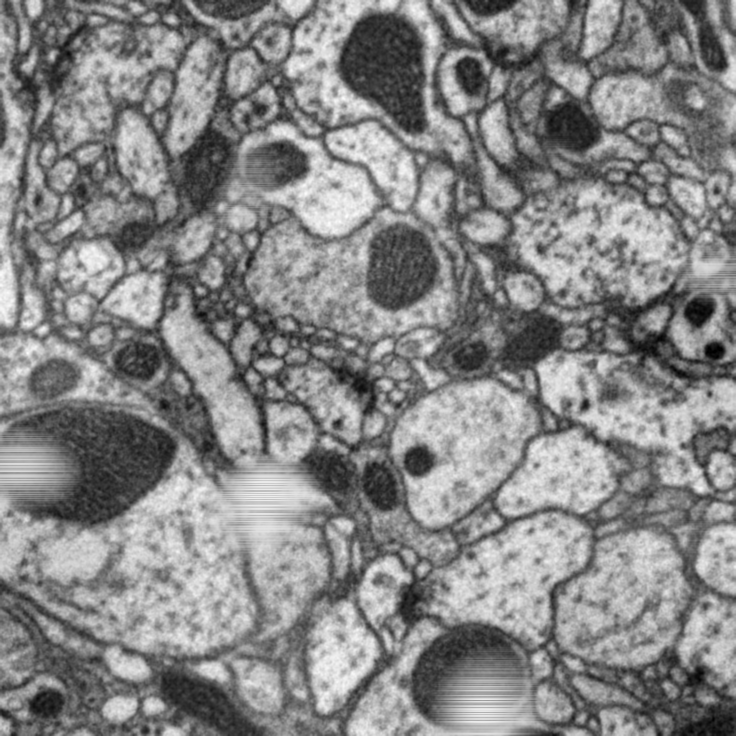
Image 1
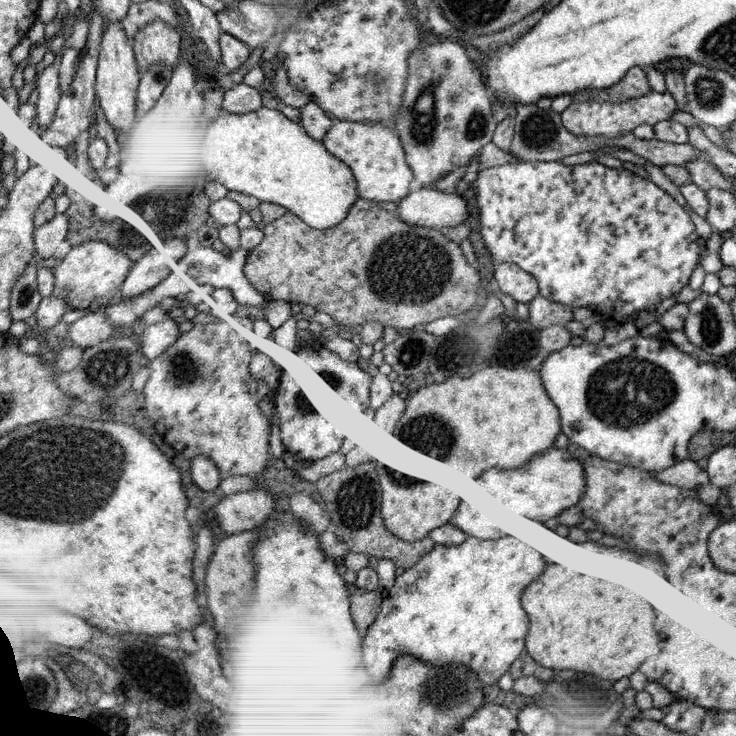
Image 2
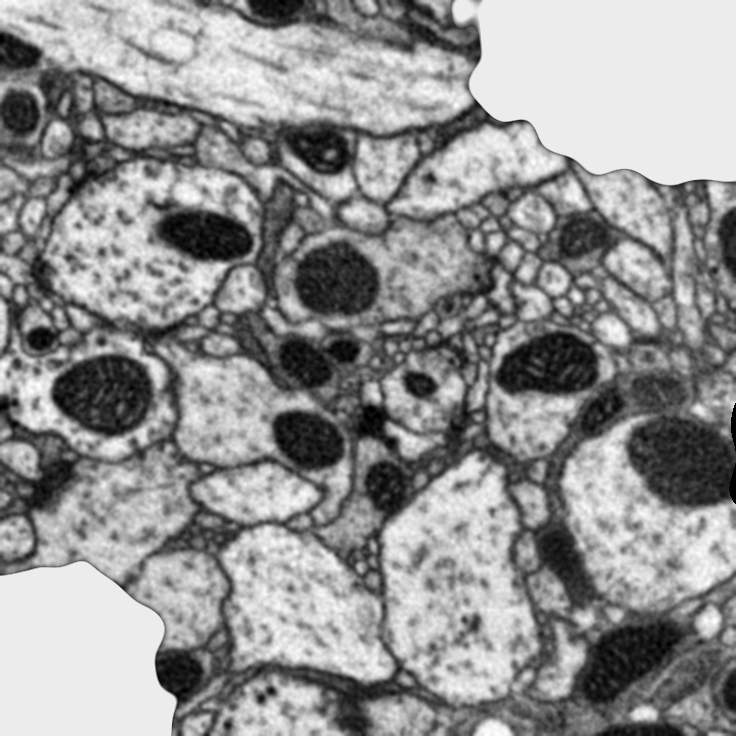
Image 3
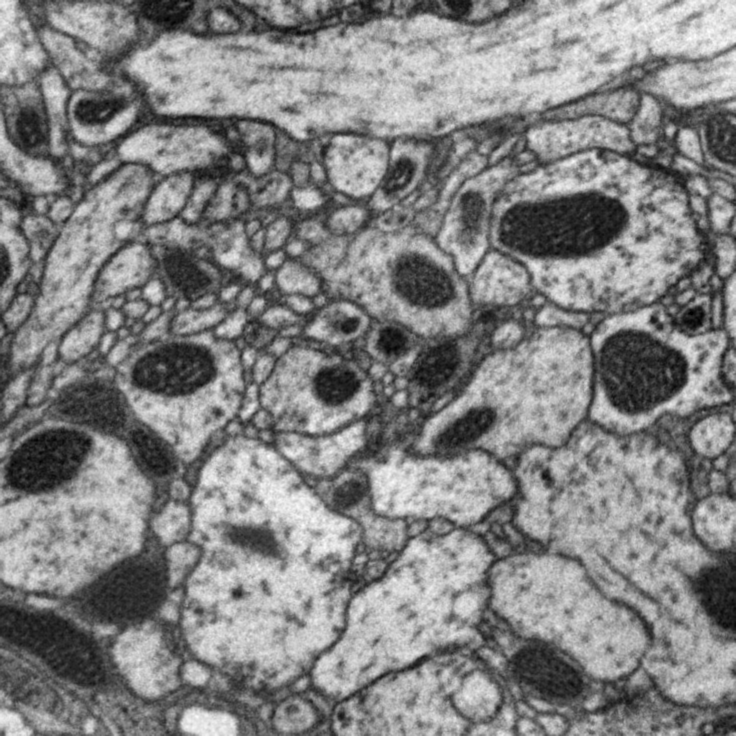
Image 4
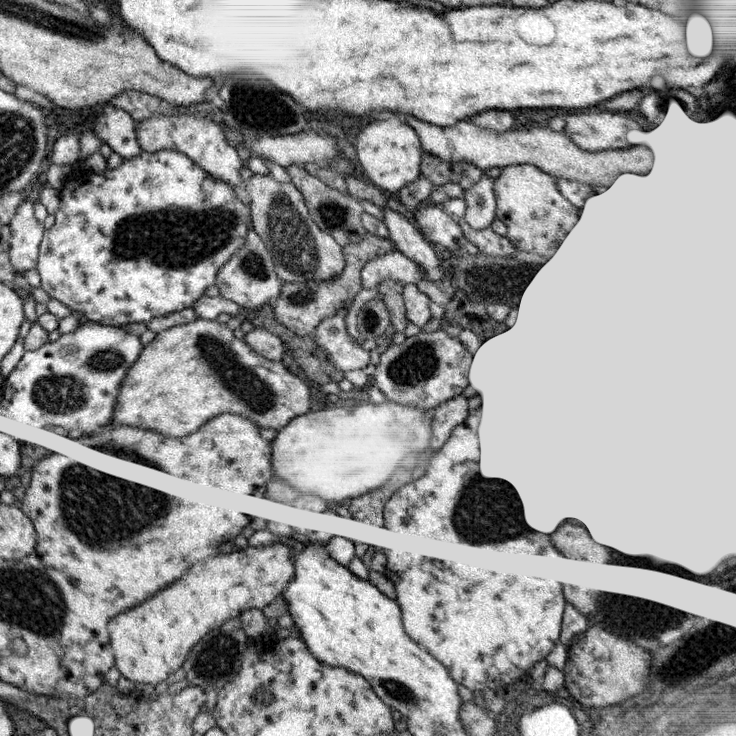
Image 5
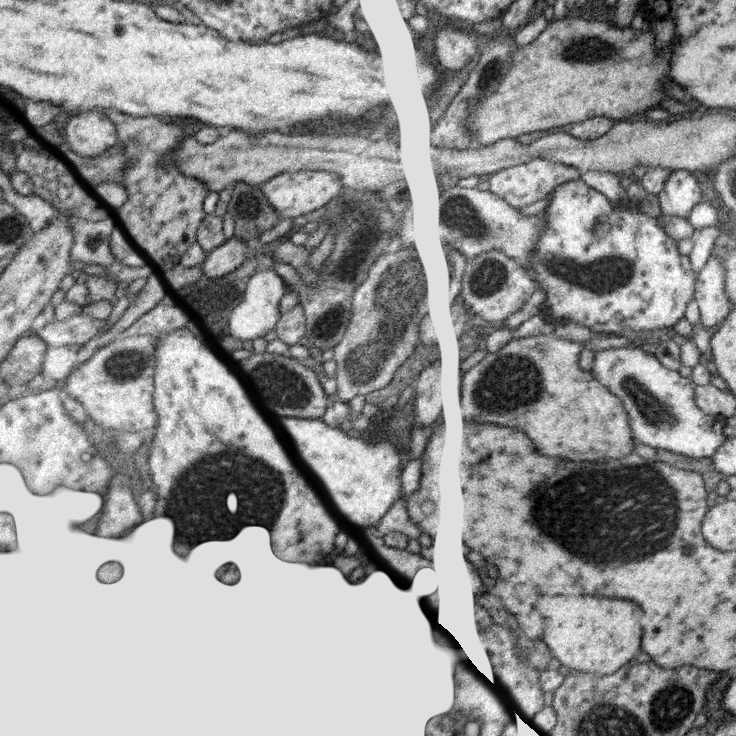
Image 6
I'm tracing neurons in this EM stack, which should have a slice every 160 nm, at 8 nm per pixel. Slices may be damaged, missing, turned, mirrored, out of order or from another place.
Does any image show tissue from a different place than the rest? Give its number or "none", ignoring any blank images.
none

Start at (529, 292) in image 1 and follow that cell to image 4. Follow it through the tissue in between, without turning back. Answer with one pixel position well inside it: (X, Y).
(501, 280)

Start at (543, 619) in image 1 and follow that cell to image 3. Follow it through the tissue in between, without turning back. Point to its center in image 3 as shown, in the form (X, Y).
(291, 604)

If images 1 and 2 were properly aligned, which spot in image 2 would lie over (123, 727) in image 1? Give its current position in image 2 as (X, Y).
(127, 724)

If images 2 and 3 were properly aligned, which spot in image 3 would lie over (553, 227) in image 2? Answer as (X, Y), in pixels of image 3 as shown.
(189, 232)

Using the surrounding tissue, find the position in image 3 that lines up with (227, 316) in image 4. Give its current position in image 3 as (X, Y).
(517, 312)

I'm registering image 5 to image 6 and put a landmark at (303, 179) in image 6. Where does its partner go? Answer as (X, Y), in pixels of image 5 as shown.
(395, 153)

